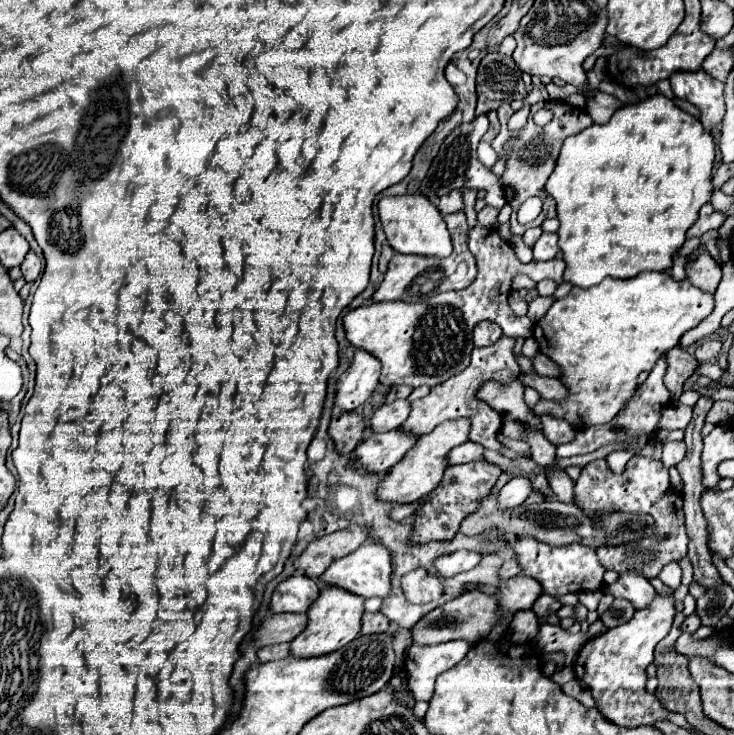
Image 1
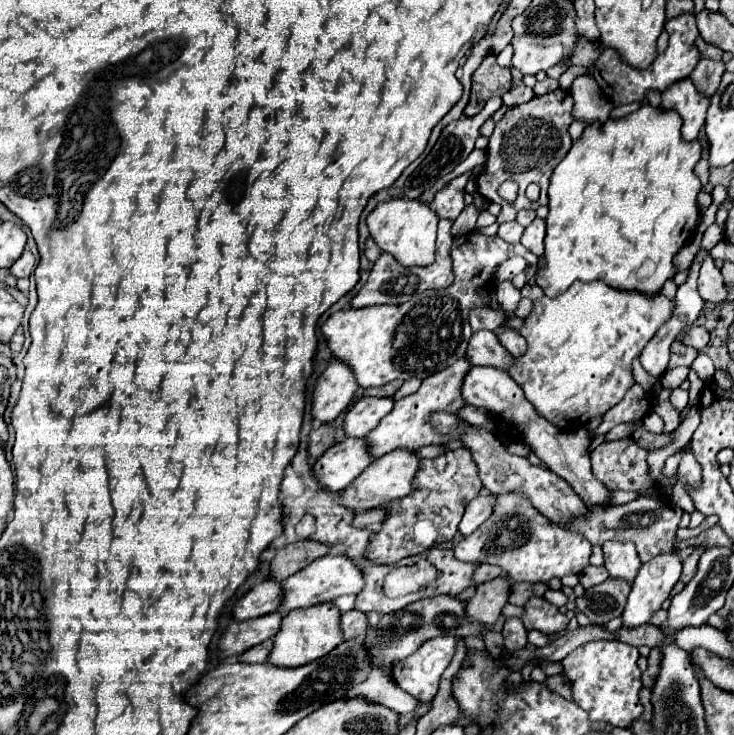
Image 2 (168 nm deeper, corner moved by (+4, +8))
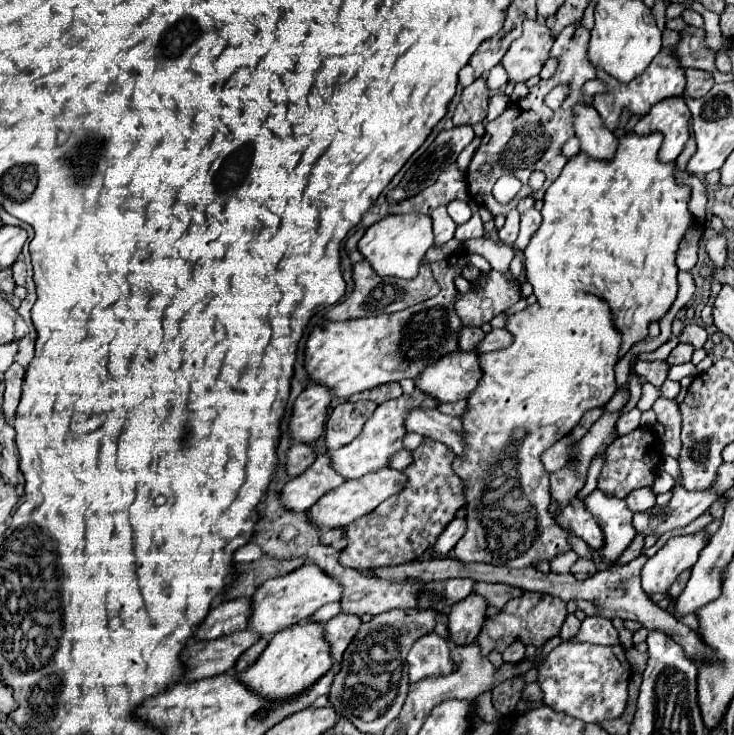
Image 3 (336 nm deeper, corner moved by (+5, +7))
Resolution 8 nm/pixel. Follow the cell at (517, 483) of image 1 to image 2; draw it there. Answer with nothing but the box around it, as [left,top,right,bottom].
[458,496,496,536]

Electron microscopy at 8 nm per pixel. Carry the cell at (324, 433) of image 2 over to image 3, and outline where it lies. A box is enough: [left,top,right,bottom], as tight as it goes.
[287,443,315,477]

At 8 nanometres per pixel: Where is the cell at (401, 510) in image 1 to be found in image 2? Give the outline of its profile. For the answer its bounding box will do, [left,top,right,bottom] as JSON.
[352,508,386,528]

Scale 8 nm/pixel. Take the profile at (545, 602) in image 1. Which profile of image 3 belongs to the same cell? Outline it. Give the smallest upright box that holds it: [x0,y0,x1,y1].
[475,583,525,609]

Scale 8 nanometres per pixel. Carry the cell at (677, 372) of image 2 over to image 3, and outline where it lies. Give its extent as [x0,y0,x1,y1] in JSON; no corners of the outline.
[637,383,659,411]

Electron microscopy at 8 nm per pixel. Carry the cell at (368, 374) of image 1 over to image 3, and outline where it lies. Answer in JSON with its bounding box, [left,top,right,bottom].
[291,383,335,443]

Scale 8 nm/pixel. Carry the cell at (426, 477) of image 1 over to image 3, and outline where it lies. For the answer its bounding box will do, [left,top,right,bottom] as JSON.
[311,467,407,527]

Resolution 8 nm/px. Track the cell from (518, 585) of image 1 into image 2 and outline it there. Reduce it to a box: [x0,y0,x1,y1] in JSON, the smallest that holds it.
[466,576,510,628]

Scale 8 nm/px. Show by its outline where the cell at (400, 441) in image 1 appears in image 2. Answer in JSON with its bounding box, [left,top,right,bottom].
[312,440,374,492]

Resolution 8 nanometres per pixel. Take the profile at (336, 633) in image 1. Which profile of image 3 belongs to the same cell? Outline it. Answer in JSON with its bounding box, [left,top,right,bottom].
[235,621,331,699]

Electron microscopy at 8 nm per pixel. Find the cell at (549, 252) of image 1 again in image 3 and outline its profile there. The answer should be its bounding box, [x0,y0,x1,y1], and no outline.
[515,209,543,251]

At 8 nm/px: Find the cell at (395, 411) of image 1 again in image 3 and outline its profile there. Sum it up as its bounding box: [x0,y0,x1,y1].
[325,401,377,449]

